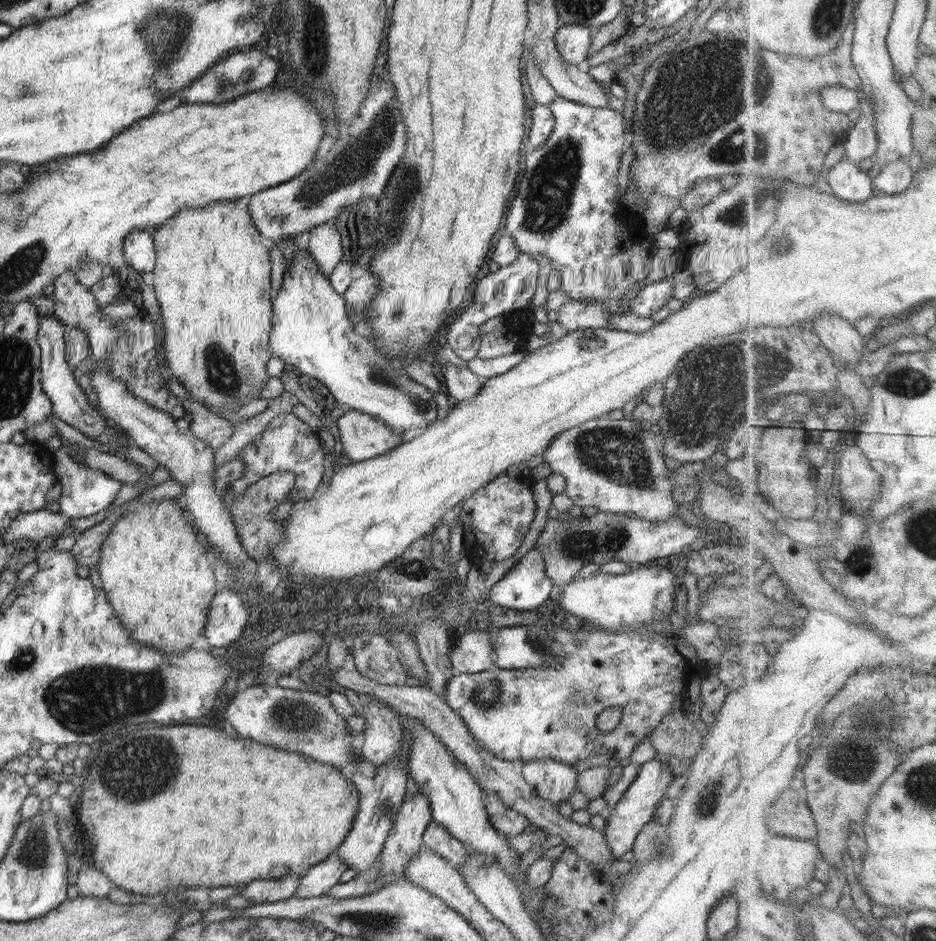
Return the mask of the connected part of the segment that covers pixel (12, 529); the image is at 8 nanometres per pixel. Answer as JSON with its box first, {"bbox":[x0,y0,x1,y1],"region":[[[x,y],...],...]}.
{"bbox":[3,509,73,543],"region":[[[44,509],[16,516],[14,523],[5,530],[3,539],[12,543],[20,537],[26,537],[40,543],[44,538],[51,536],[73,534],[72,530],[72,527],[68,526],[68,518],[62,516],[62,513],[54,514]]]}

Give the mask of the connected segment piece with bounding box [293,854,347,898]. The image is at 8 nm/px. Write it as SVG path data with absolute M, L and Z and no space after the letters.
M334 854L326 861L311 866L306 874L299 880L294 897L310 898L321 897L340 882L340 876L347 869L338 854Z

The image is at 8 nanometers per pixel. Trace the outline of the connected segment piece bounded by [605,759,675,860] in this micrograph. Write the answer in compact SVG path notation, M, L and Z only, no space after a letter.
M653 759L641 765L634 782L628 786L623 798L606 816L608 827L606 827L605 839L610 847L612 856L616 860L622 860L622 856L631 850L641 828L653 820L658 803L665 798L666 789L674 781L674 778L675 776L672 775L670 767L658 762L658 760Z

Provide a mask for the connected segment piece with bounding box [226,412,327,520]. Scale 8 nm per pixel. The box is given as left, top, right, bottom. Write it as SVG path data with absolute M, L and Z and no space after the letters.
M283 412L273 418L265 431L251 442L249 448L244 448L239 457L246 465L244 475L230 483L226 489L235 495L242 494L250 484L278 471L288 471L296 474L296 486L292 493L284 499L272 512L276 520L286 520L290 515L295 498L313 498L322 488L324 478L324 456L326 444L314 434L312 428L298 418L294 413Z

